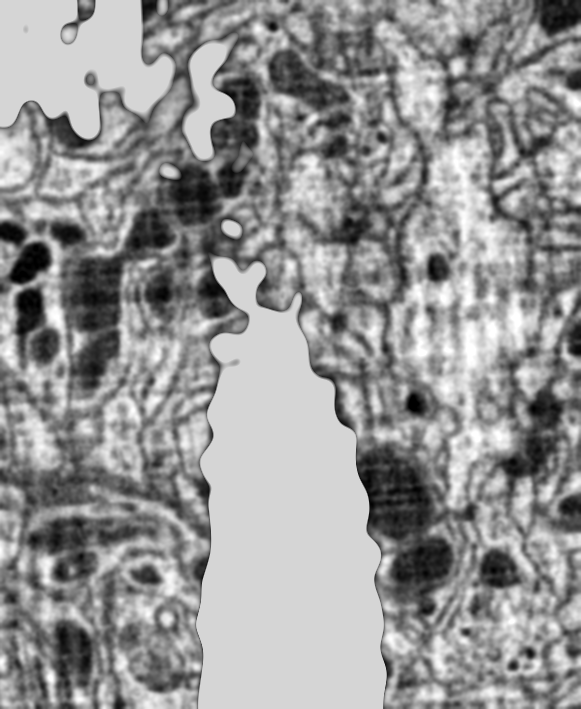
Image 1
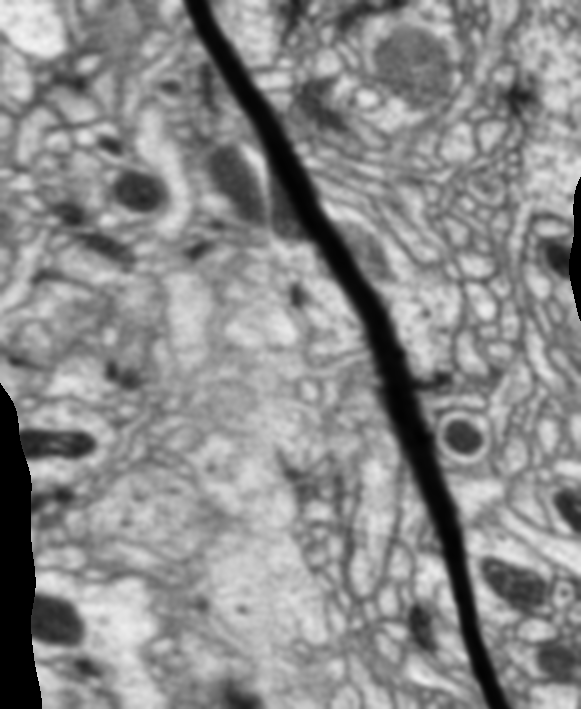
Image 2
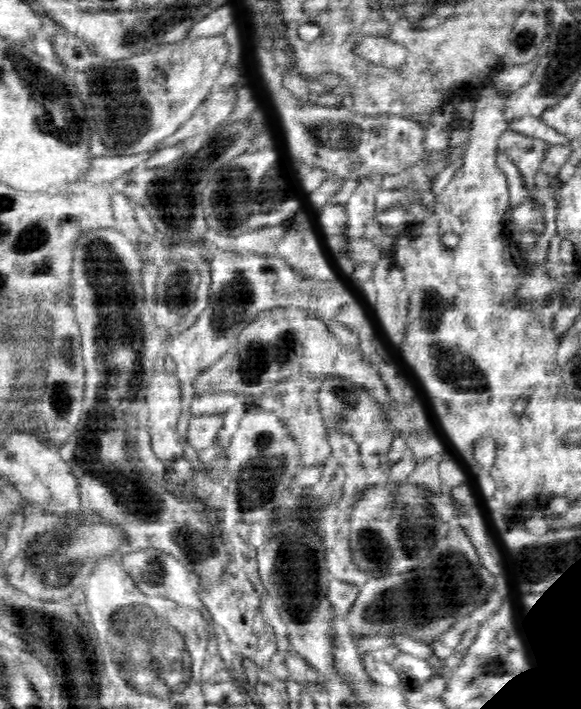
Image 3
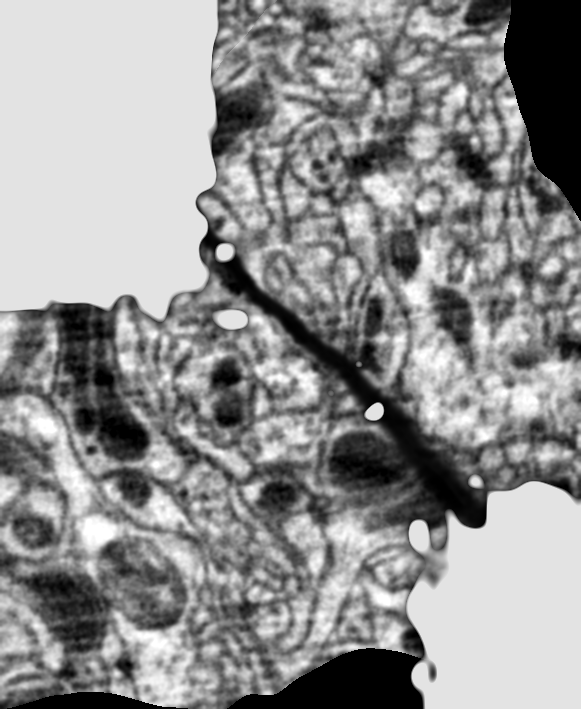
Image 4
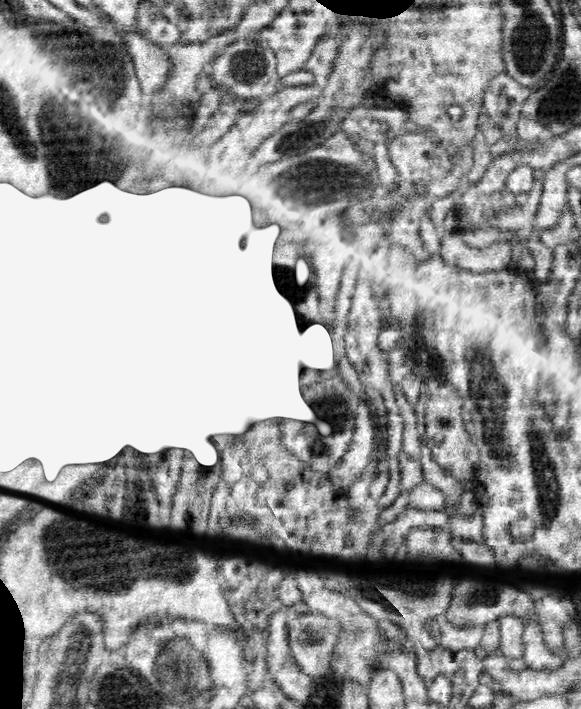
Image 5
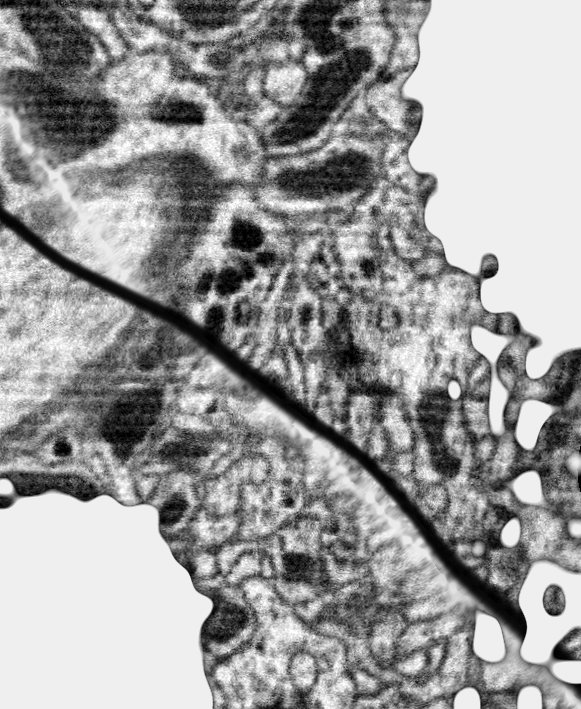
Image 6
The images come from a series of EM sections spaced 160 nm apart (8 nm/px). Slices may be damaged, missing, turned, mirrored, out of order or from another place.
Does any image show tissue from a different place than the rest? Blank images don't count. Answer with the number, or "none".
2

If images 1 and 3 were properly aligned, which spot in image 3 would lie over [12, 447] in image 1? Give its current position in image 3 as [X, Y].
[22, 450]

